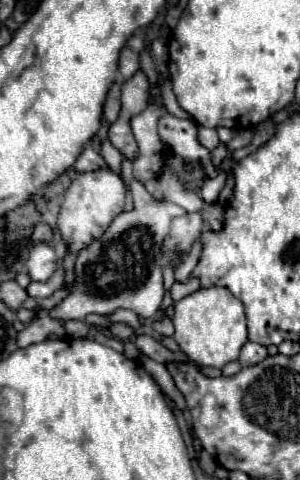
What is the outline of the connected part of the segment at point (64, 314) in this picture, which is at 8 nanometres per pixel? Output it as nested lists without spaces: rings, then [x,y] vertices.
[[[132,182],[134,208],[120,212],[104,234],[92,240],[76,254],[74,282],[68,286],[68,296],[48,310],[54,320],[84,320],[84,316],[96,312],[110,316],[120,308],[132,310],[142,318],[152,318],[162,304],[162,264],[164,264],[164,240],[170,232],[174,216],[184,216],[184,208],[158,200],[146,192],[140,182]]]

